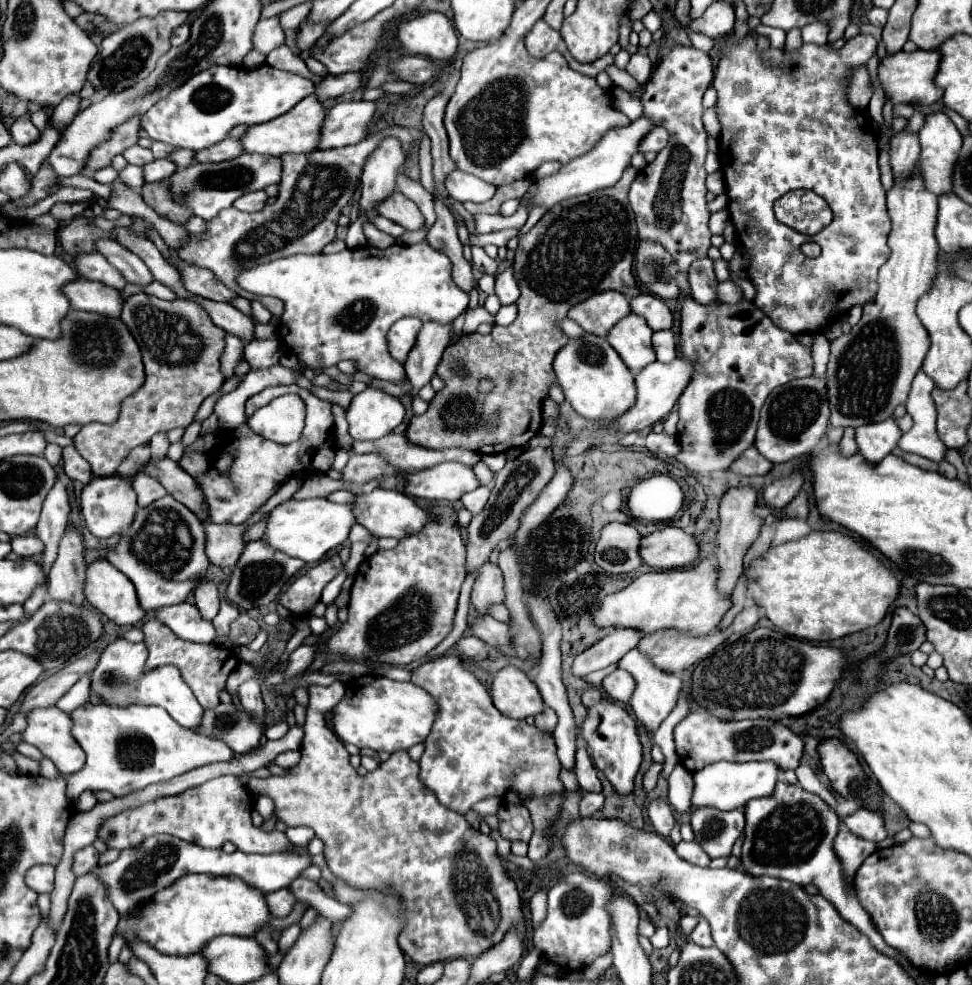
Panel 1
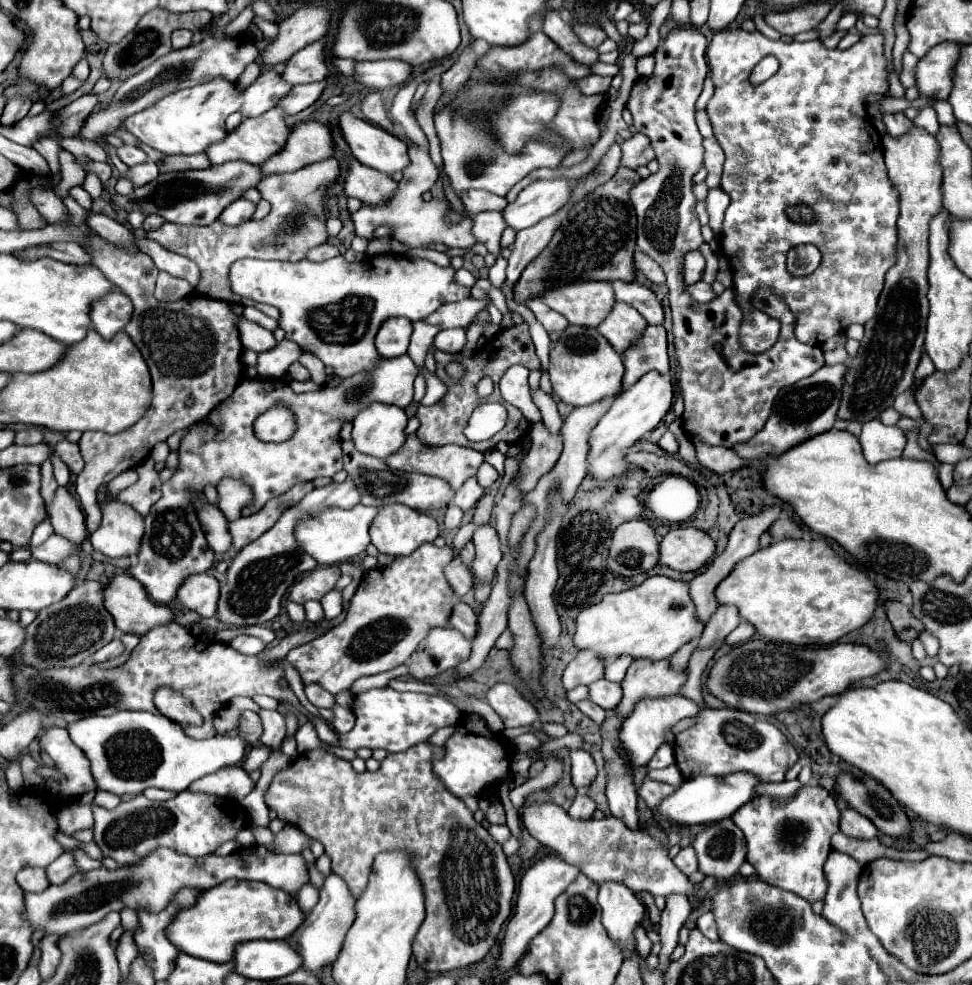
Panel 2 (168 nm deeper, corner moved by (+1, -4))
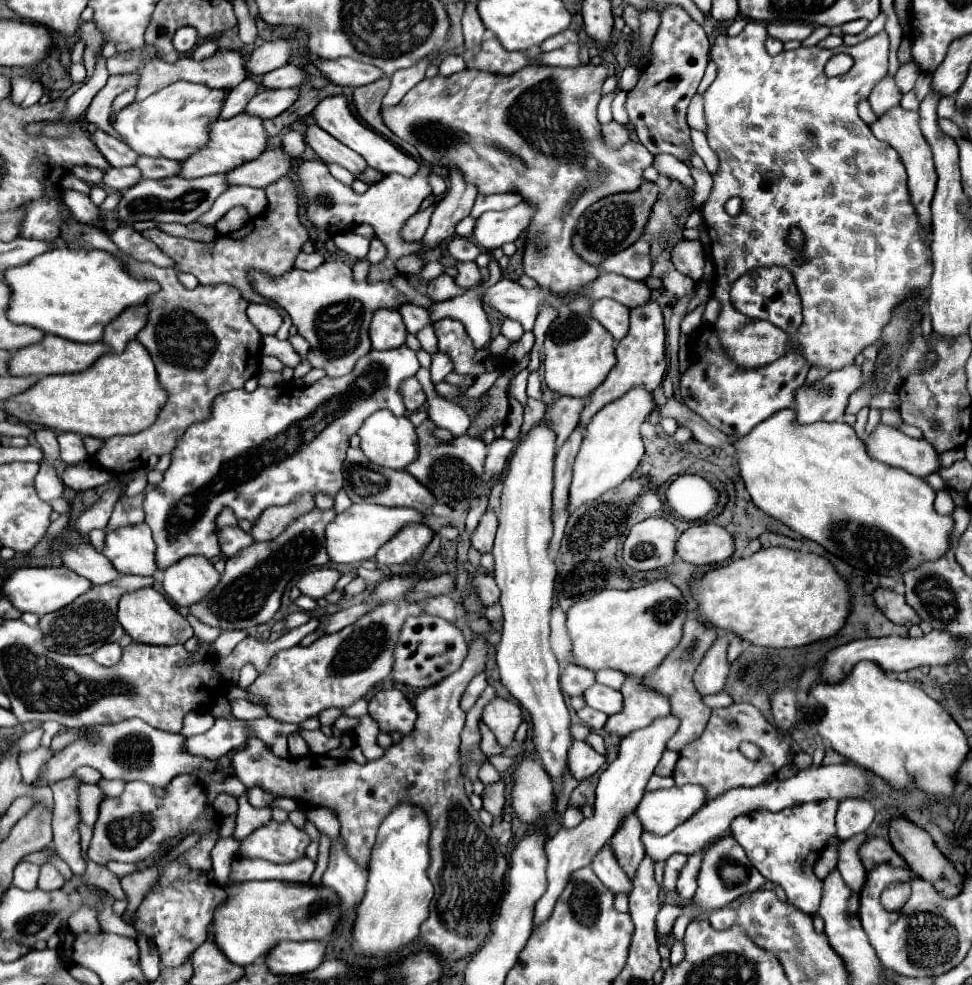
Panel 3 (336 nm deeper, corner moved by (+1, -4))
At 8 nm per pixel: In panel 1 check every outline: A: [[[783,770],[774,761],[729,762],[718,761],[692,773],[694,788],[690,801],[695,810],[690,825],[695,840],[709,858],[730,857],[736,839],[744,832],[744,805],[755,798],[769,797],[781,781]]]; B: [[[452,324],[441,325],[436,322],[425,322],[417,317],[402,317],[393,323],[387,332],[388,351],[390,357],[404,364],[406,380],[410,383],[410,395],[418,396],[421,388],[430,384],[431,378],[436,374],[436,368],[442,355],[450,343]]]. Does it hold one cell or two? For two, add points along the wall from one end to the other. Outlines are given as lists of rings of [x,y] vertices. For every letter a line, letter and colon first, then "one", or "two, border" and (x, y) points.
A: two, border (695, 809), (704, 805), (721, 810), (742, 809)
B: two, border (424, 324), (418, 331), (416, 340), (405, 358), (404, 364)

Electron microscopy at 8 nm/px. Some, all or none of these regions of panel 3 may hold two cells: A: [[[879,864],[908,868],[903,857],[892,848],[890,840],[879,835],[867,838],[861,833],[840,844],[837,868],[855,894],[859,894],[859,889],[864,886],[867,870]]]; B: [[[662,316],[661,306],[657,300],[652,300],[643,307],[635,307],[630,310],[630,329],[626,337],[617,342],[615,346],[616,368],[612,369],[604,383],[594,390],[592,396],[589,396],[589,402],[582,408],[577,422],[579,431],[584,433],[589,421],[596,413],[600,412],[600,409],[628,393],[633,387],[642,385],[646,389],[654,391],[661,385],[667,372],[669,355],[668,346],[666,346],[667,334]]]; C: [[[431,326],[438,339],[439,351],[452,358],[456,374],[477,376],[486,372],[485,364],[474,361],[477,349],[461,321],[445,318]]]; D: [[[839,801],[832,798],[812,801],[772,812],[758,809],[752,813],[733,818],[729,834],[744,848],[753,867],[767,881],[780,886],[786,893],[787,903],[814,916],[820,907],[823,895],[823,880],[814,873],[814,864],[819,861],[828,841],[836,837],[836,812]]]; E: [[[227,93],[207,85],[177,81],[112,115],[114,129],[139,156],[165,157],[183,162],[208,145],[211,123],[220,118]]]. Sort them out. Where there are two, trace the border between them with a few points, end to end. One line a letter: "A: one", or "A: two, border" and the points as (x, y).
A: two, border (867, 838), (858, 849), (858, 856), (866, 870)
B: one
C: one
D: one
E: one

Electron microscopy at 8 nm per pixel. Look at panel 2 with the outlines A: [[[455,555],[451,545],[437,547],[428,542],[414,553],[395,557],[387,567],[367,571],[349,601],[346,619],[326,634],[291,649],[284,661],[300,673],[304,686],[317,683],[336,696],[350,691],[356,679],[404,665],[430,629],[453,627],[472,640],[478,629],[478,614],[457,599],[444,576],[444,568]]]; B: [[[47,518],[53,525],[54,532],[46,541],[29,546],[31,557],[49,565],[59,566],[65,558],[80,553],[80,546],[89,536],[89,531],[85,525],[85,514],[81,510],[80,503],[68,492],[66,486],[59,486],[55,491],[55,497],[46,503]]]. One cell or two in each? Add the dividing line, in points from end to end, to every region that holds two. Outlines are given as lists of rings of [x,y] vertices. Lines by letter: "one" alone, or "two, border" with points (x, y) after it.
A: two, border (459, 600), (452, 606), (451, 613), (447, 619), (448, 625)
B: two, border (55, 531), (67, 539), (79, 547)

